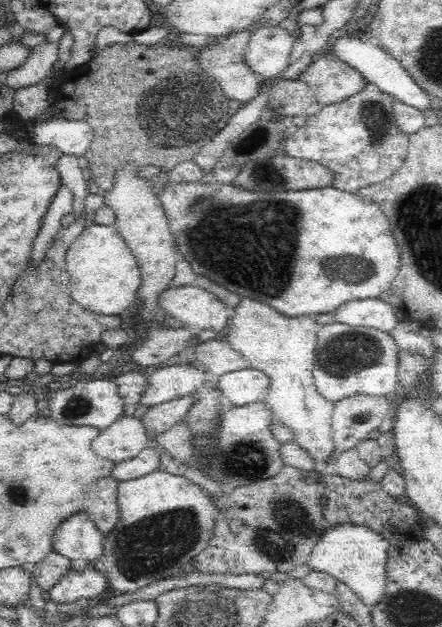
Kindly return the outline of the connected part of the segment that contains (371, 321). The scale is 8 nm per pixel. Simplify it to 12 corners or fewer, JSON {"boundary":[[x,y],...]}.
{"boundary":[[379,297],[351,300],[334,321],[390,333],[395,309]]}

